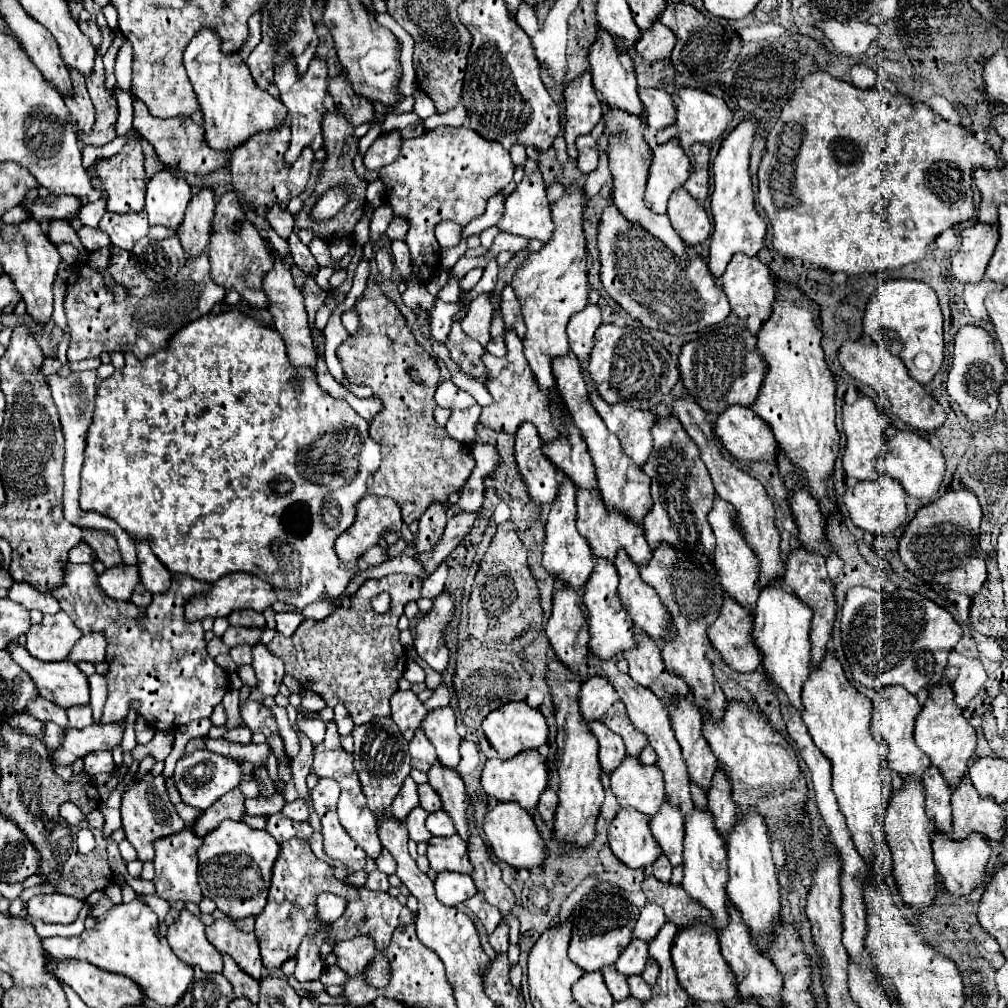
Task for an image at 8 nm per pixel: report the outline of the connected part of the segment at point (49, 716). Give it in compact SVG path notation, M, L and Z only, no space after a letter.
M35 698L29 702L29 710L27 710L33 718L41 720L41 722L55 722L61 728L69 726L67 720L67 712L61 706L55 706L53 702L47 702L45 698Z

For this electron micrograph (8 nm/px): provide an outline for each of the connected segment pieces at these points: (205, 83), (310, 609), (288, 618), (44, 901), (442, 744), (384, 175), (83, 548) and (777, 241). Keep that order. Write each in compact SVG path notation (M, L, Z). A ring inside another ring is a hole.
M201 30L185 50L185 68L203 112L205 140L213 150L235 150L251 136L273 132L287 120L285 106L259 90L239 54L223 54L221 40L211 30Z
M333 598L333 600L319 600L319 602L313 602L313 604L307 606L301 614L303 614L305 618L321 620L321 618L325 618L325 616L329 616L329 614L333 612L333 604L335 604L335 600L337 600L337 598Z
M281 612L275 614L275 620L277 620L277 632L283 636L291 636L303 622L303 616L299 612Z
M65 894L33 896L27 906L27 914L51 924L71 924L77 920L83 902Z
M437 708L427 714L423 720L423 732L437 748L437 760L445 768L455 768L459 764L459 744L461 736L457 734L455 726L455 712L453 708Z
M439 126L439 130L435 128L419 138L401 142L399 156L393 164L379 170L379 178L385 184L383 202L393 208L395 216L409 222L405 244L411 252L411 274L421 284L429 284L441 270L441 246L433 236L437 222L451 220L467 226L471 218L483 214L487 200L513 180L513 172L515 164L499 142L487 142L465 126Z
M81 542L79 546L75 546L69 552L69 562L71 564L91 564L95 560L95 552L91 550L91 546L87 546L85 542Z
M815 72L803 78L799 90L795 90L795 98L781 110L779 122L769 130L765 142L765 156L759 164L759 206L769 216L773 224L773 248L785 258L799 258L813 266L831 270L831 272L845 272L849 276L861 272L885 272L903 268L911 262L917 262L925 256L927 246L947 228L963 224L973 218L973 172L977 168L995 168L997 154L987 142L979 142L973 132L965 130L963 126L951 124L939 114L935 114L925 104L915 106L911 98L903 94L889 94L881 88L855 88L847 82L833 78L827 72Z

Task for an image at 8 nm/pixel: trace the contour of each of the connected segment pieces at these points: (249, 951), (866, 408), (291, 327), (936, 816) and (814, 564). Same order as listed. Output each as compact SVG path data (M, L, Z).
M225 916L223 920L215 920L215 924L207 926L207 938L221 954L231 956L243 972L247 972L255 980L261 980L263 964L259 958L255 934L237 930L233 926L233 920Z
M861 396L857 402L843 406L843 432L847 436L845 452L843 452L843 468L845 468L847 476L851 476L855 480L879 478L879 474L875 470L875 460L877 460L877 456L885 444L887 424L889 424L889 418L879 414L873 400L867 396Z
M275 254L275 266L273 266L273 270L263 280L263 290L267 292L267 296L271 300L269 312L271 312L271 316L275 320L275 330L285 340L287 356L289 356L291 364L293 366L305 366L305 368L315 370L315 366L317 366L317 354L315 354L313 342L311 342L311 332L309 332L307 312L305 312L305 304L303 304L303 294L301 294L301 290L295 288L293 276L291 276L289 268L283 266L283 260L281 260L279 254Z
M935 766L925 772L923 790L927 798L925 810L935 822L935 830L941 834L951 834L951 790Z
M799 546L799 548L791 548L791 552L787 554L787 564L785 564L785 578L783 578L785 586L791 588L791 592L801 598L801 602L805 602L811 610L813 610L813 618L811 618L811 666L819 664L825 656L827 650L827 642L831 638L831 628L833 628L833 620L835 620L835 598L833 598L833 584L827 576L827 568L825 568L825 556L815 554L815 552L807 552L807 548Z

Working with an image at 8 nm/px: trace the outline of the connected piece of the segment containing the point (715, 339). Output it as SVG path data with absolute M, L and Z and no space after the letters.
M717 326L703 332L697 340L683 344L679 354L679 372L687 394L691 394L703 410L715 414L721 414L733 404L753 406L767 374L767 362L755 344L757 338L741 326Z

